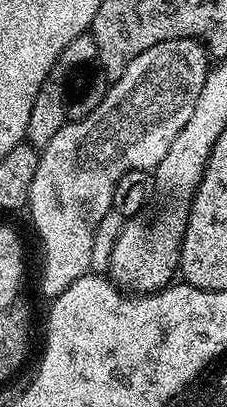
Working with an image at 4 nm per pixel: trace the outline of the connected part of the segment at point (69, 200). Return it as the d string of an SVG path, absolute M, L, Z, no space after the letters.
M171 39L170 41L162 41L158 45L150 45L150 49L146 49L146 53L138 53L138 57L134 57L134 61L130 61L130 65L126 65L122 77L115 79L111 84L112 87L109 86L105 90L104 100L91 113L81 119L65 122L64 127L58 129L58 133L54 133L50 145L46 145L40 151L38 170L34 173L34 181L30 181L26 211L32 214L32 227L36 230L37 237L40 238L40 251L44 254L44 268L40 271L40 291L42 294L48 295L47 297L61 295L71 283L78 281L78 277L89 274L94 233L98 229L102 217L106 217L106 213L112 210L114 185L118 185L118 177L122 177L131 171L151 172L160 164L162 157L166 157L166 149L170 149L170 141L174 141L174 137L178 137L182 125L186 125L190 113L194 113L194 101L198 101L198 93L202 93L202 85L206 81L210 70L207 53L209 54L205 44L200 39Z

